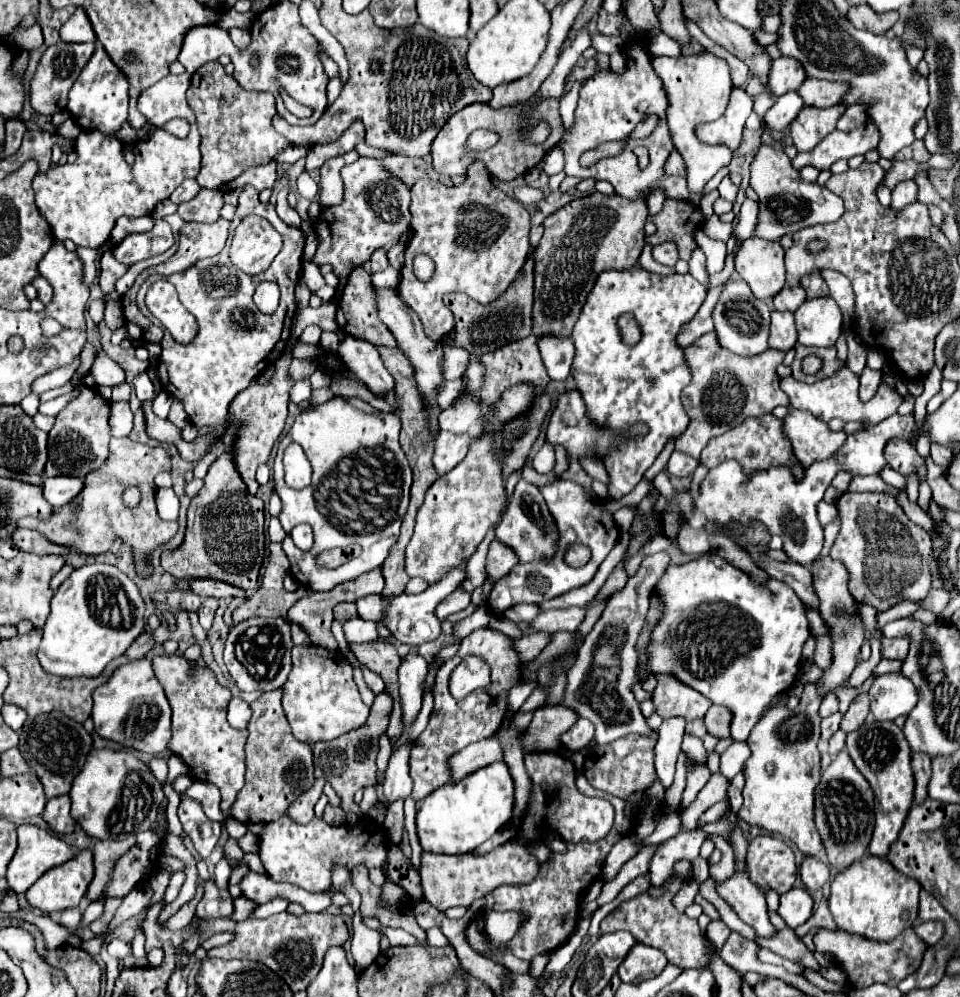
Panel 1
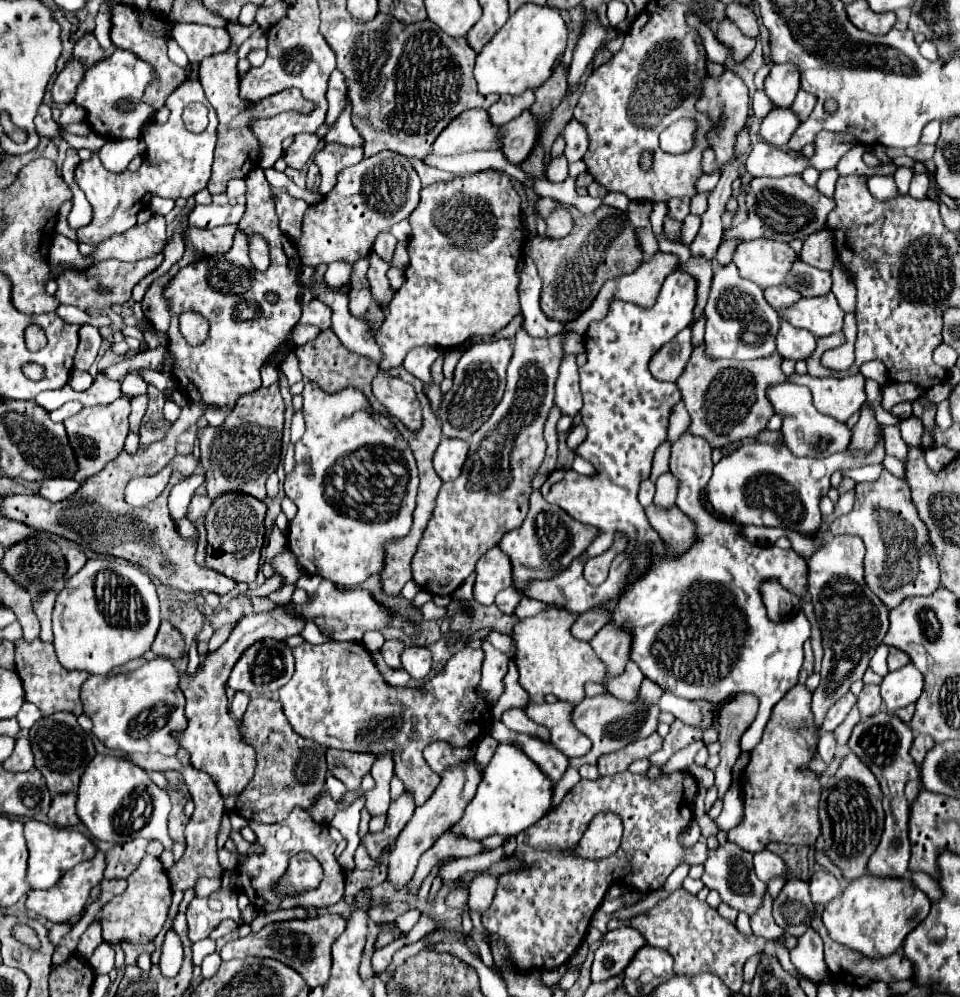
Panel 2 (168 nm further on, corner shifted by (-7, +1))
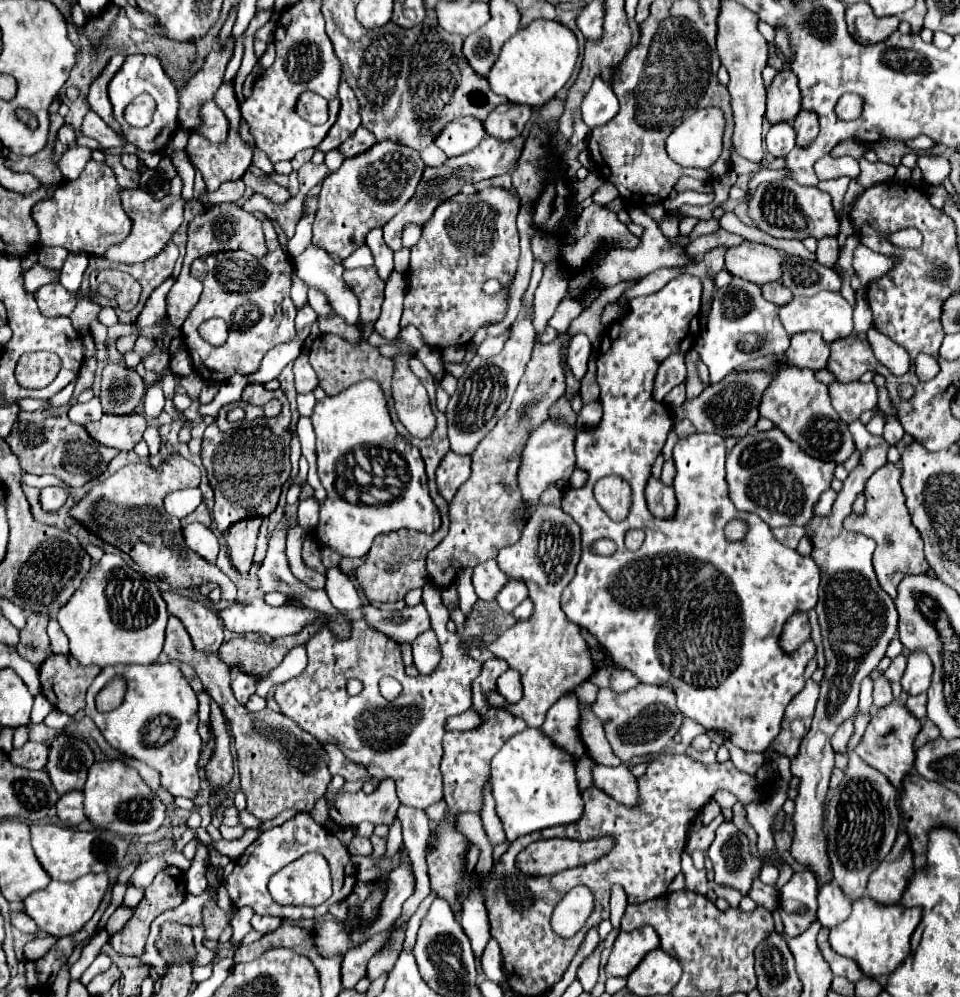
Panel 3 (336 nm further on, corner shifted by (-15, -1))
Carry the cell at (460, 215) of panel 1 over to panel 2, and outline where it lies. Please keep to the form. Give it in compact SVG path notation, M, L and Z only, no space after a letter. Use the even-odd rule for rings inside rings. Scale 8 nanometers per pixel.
M486 169L474 175L456 177L454 181L436 181L422 189L420 205L408 217L412 225L412 237L408 243L410 263L406 269L406 281L396 291L392 303L388 305L386 321L376 335L376 341L384 353L380 361L380 373L372 383L376 399L406 427L418 429L422 415L420 403L416 401L414 387L398 377L388 375L388 369L400 367L410 349L420 345L436 345L442 349L460 347L466 339L474 335L488 337L494 335L508 321L520 313L518 285L520 285L520 257L522 245L526 241L526 227L522 221L520 195L514 191L510 177L494 169Z

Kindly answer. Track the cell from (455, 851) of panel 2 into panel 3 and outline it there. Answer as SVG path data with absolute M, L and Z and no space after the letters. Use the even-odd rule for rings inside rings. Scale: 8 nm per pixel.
M404 927L404 929L398 929L396 935L392 935L390 947L384 949L384 951L380 951L380 955L376 955L376 957L372 957L372 959L368 961L368 971L366 971L366 973L368 973L368 979L370 979L370 981L374 981L374 979L378 979L380 975L392 971L392 967L394 967L398 955L400 955L400 951L402 951L404 931L406 931L406 927Z

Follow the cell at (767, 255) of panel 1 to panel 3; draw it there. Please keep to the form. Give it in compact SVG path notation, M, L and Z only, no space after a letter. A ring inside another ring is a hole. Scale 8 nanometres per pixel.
M742 241L736 247L726 251L724 269L738 279L746 279L756 285L764 285L770 281L778 281L782 275L782 255L778 249L768 247L764 243Z

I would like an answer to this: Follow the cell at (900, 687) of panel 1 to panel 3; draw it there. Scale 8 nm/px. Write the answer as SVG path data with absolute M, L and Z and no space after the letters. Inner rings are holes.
M912 651L906 653L908 665L902 677L902 689L908 695L920 695L926 693L930 687L930 677L932 677L932 661L924 651Z

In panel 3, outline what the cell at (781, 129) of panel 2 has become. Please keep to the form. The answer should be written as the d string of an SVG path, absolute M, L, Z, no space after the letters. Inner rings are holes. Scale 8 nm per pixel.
M776 123L766 135L766 151L774 157L786 157L796 145L796 133L790 123Z

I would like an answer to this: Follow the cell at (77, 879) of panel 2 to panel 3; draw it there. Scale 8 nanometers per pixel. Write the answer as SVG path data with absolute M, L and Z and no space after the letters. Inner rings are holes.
M90 873L80 877L72 883L62 881L50 881L50 885L42 891L36 891L24 899L24 913L36 921L36 925L46 931L52 937L64 937L80 931L96 913L100 901L104 899L106 891L110 887L108 873Z

